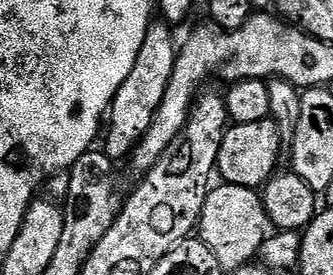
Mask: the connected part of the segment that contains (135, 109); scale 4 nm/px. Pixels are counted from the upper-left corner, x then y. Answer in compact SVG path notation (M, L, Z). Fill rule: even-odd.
M164 21L149 24L147 37L143 37L143 45L139 48L139 57L135 57L135 66L131 73L127 73L127 81L119 85L119 93L115 93L113 105L107 112L107 130L103 135L103 150L114 161L120 161L124 155L125 158L130 156L136 149L147 129L151 129L151 121L163 101L163 93L167 93L179 50L178 44L173 44L173 35L169 31L172 31L170 24Z

